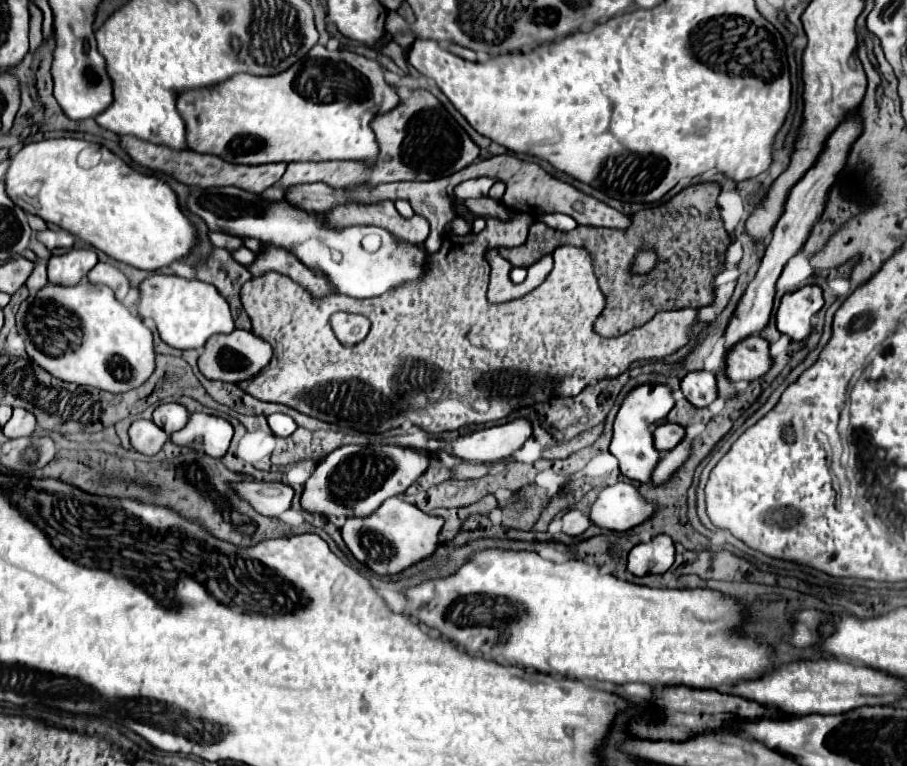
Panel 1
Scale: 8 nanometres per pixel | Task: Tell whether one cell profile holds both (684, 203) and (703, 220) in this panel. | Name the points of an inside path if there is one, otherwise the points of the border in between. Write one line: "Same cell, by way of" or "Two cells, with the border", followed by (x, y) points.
Same cell, by way of (698, 203), (705, 215)

